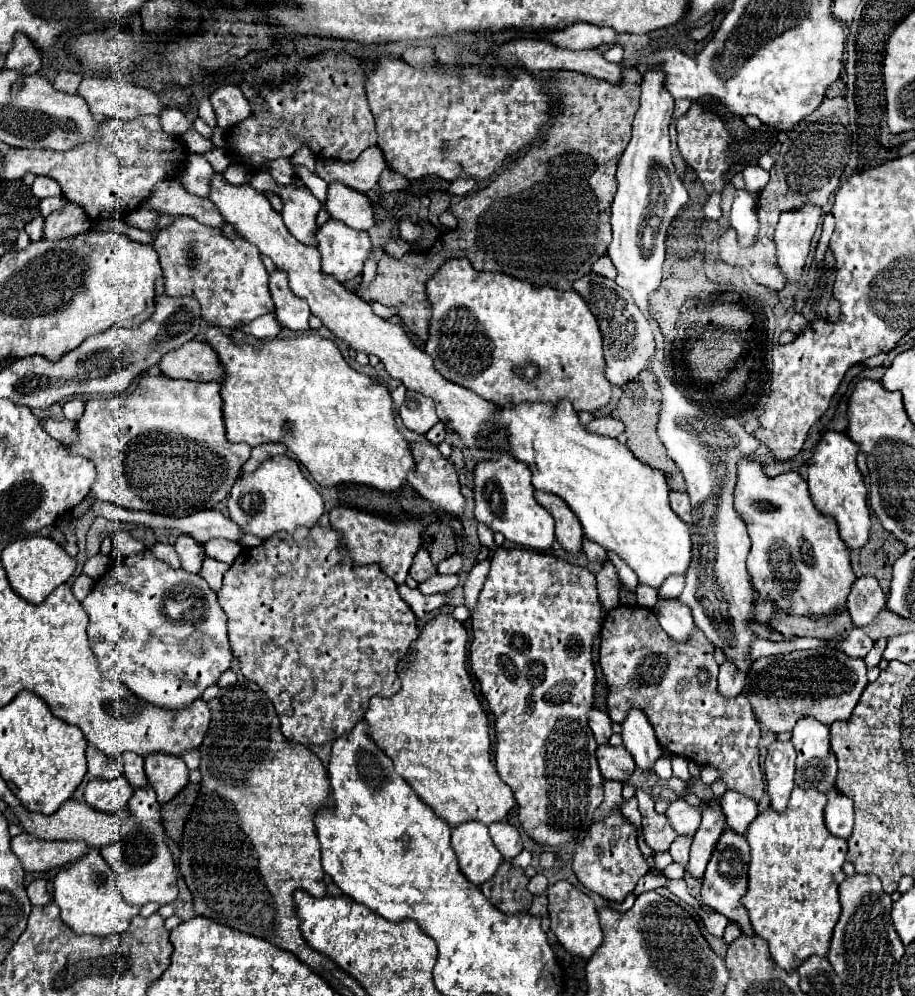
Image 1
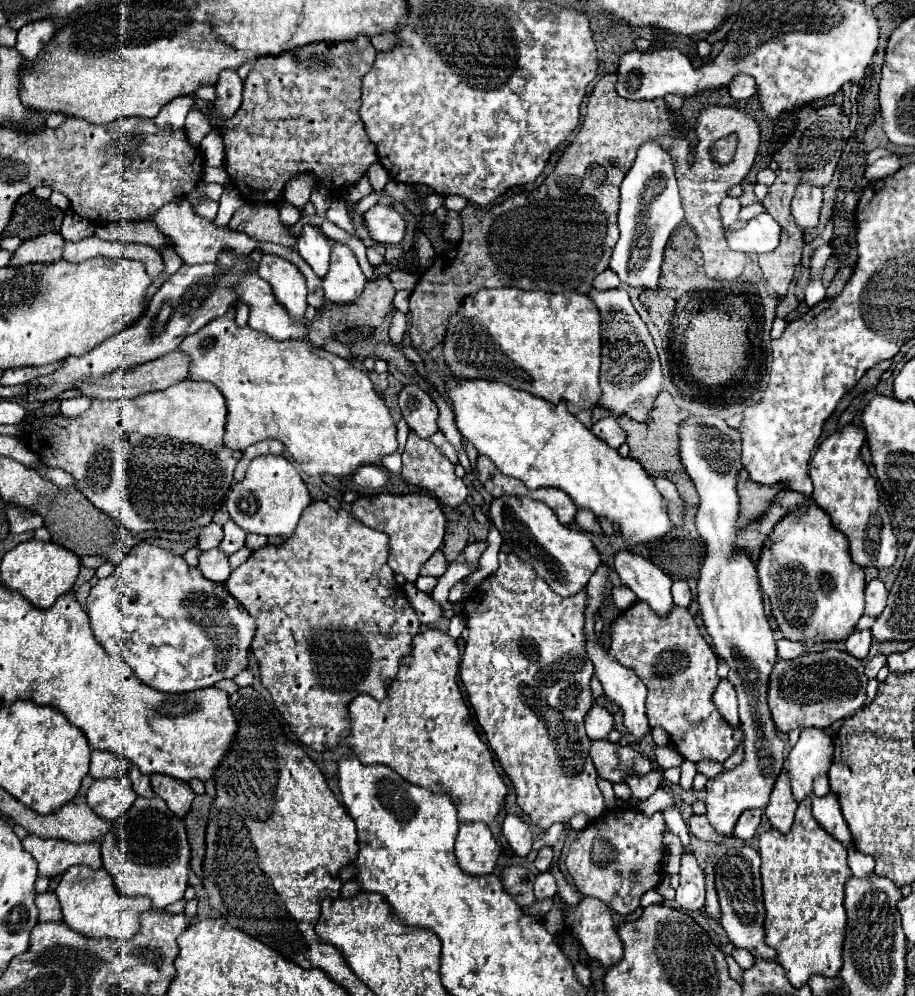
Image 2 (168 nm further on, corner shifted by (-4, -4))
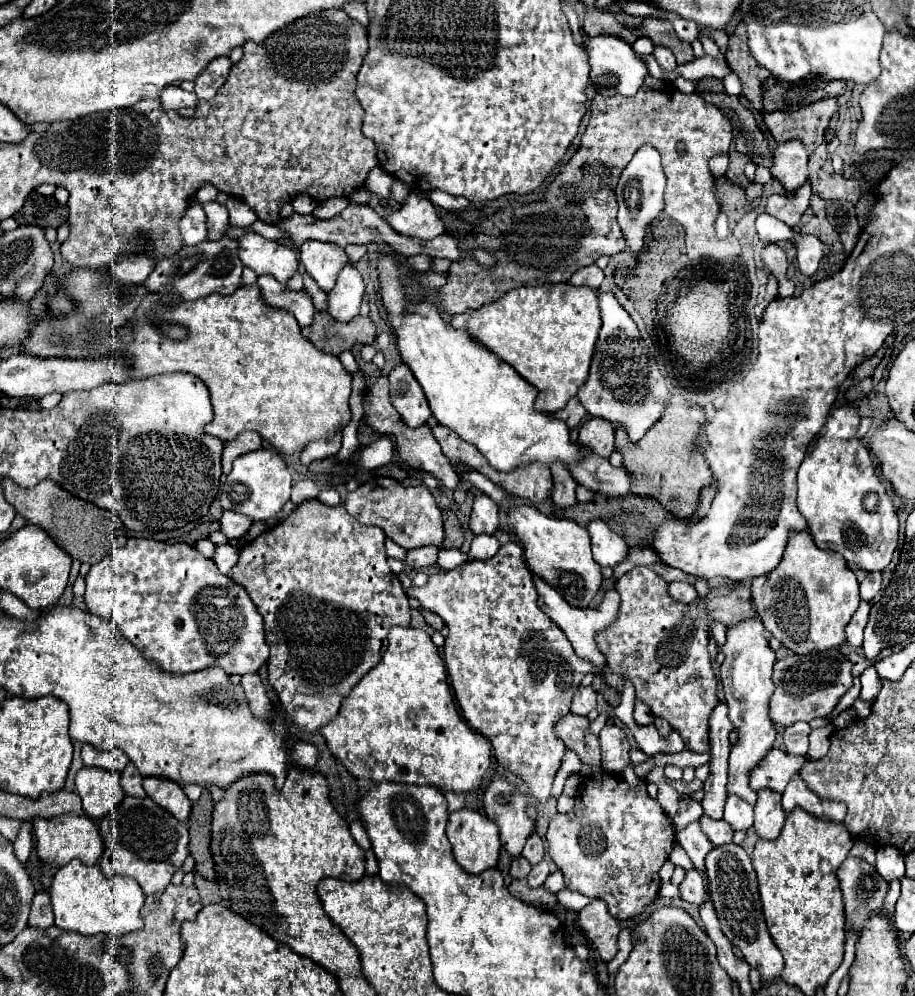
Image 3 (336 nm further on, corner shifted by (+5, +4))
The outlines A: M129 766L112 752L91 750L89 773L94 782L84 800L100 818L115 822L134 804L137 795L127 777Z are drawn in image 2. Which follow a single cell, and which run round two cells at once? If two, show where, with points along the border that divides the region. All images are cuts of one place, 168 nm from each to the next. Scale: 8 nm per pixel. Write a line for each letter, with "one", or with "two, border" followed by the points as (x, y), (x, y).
A: two, border (126, 777), (111, 776), (94, 779)

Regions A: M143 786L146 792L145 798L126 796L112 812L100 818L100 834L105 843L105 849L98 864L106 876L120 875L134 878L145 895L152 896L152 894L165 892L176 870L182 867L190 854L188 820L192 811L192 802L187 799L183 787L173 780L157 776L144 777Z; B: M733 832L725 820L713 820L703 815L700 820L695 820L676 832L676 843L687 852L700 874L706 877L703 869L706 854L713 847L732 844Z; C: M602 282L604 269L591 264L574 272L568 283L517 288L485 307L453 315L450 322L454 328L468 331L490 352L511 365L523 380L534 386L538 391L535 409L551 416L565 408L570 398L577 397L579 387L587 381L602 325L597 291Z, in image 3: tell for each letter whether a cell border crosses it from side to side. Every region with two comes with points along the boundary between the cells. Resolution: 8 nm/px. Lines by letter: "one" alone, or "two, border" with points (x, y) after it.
A: two, border (146, 797), (152, 799), (179, 820), (187, 822)
B: two, border (700, 820), (700, 829), (714, 846)
C: two, border (568, 283), (577, 286), (588, 285), (596, 290)

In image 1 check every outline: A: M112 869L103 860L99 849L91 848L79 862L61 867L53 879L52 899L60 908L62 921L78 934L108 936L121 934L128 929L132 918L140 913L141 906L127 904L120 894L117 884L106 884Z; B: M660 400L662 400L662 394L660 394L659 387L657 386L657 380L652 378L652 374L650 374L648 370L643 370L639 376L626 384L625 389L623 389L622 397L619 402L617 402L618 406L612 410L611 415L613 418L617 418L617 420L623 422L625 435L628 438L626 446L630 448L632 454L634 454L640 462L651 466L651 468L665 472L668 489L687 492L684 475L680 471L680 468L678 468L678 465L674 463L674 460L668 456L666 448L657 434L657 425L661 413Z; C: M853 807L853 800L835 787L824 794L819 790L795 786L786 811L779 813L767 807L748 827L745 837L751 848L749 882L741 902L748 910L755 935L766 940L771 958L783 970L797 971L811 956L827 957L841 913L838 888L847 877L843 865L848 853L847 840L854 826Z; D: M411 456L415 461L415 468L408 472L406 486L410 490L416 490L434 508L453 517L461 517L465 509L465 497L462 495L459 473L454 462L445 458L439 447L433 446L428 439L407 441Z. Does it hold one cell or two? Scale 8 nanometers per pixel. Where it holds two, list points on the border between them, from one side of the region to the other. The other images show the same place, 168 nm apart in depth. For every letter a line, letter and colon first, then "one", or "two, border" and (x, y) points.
A: one
B: one
C: two, border (826, 794), (823, 807), (825, 827), (833, 835), (846, 840)
D: one

